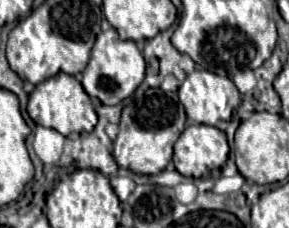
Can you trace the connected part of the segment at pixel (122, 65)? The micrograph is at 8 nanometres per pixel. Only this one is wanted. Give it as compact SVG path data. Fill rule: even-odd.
M108 28L96 36L90 62L82 72L82 86L90 98L98 98L102 104L120 104L142 84L144 72L146 62L138 46L132 40L122 40L114 28Z

